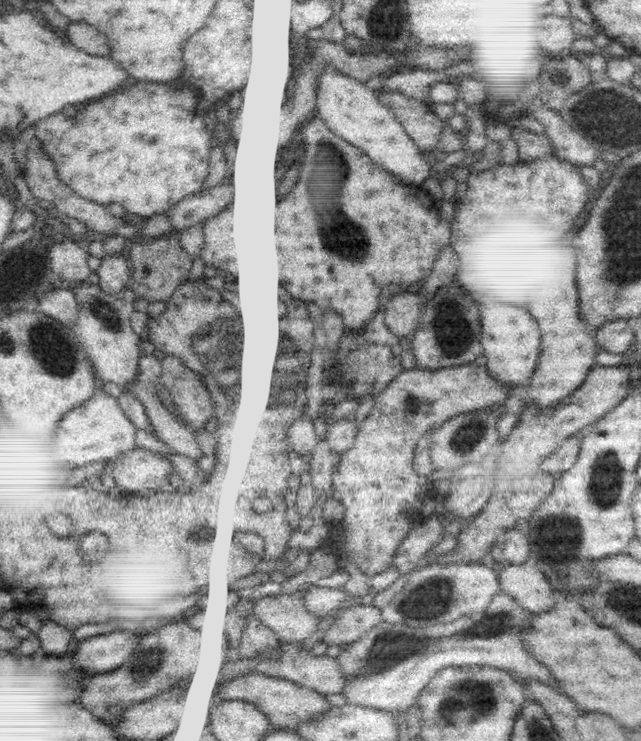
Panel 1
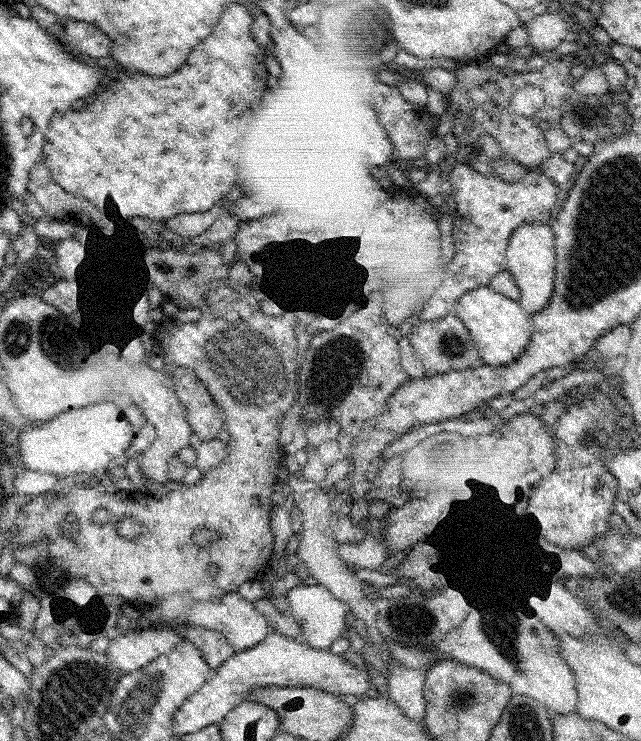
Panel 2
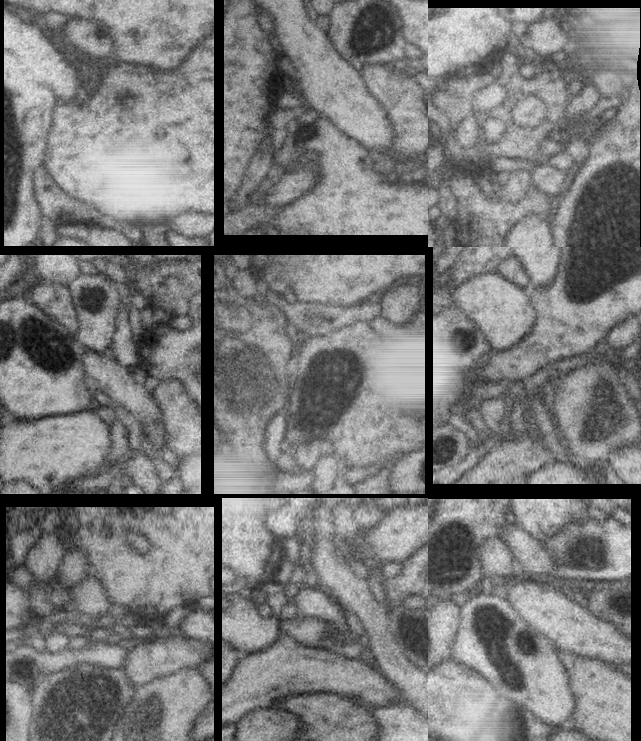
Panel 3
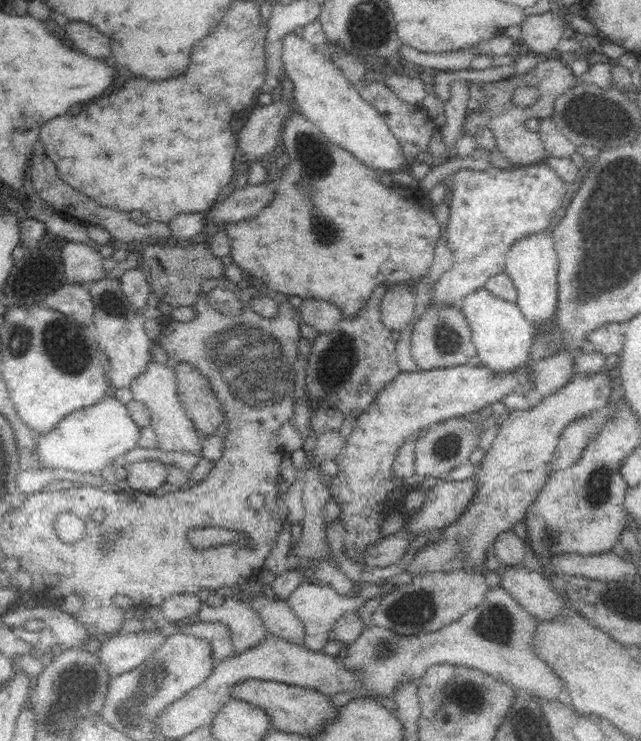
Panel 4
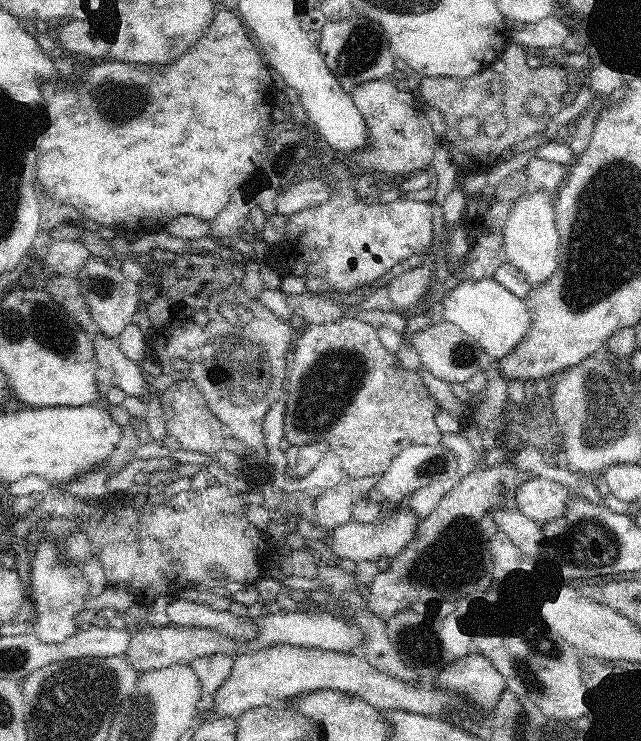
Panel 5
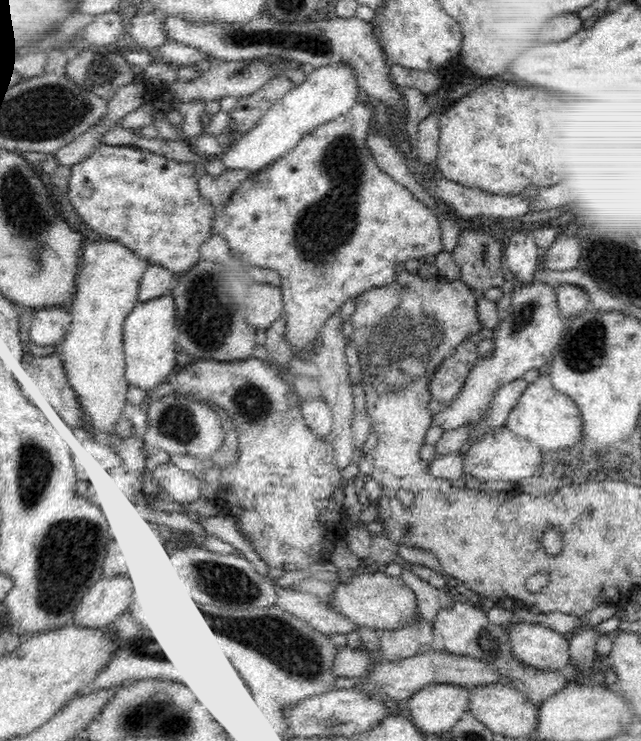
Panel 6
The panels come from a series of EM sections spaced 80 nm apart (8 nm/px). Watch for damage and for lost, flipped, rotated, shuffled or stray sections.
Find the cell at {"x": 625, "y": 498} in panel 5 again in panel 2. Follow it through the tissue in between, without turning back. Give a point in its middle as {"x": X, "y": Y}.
{"x": 630, "y": 468}

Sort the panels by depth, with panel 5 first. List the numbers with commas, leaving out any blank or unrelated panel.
5, 3, 2, 4, 1, 6

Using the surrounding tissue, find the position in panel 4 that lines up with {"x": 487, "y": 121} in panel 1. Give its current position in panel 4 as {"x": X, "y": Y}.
{"x": 473, "y": 119}

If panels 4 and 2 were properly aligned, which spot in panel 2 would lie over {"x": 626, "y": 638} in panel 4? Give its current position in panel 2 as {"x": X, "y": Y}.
{"x": 626, "y": 638}

